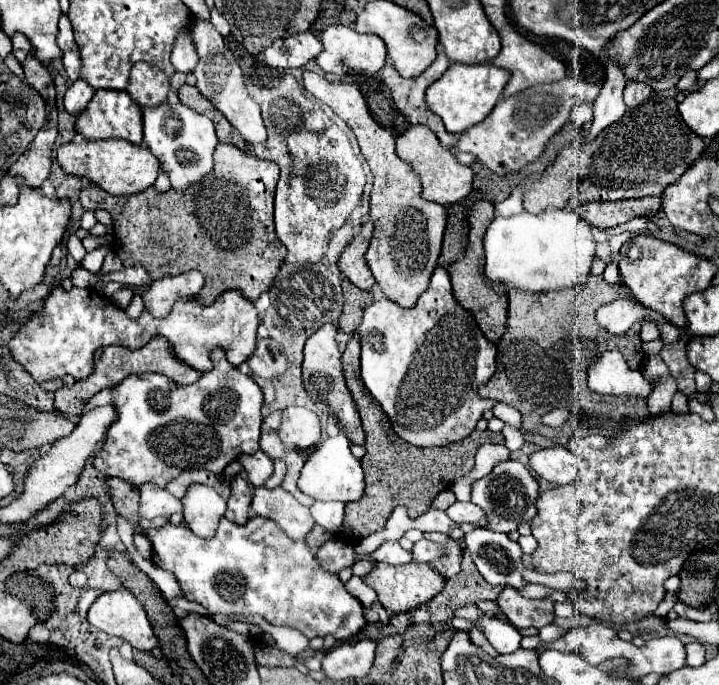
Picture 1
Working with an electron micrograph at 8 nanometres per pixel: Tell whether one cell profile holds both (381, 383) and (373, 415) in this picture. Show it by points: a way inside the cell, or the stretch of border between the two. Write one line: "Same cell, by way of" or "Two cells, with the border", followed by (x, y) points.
Two cells, with the border (358, 334), (361, 345), (360, 373), (367, 390), (371, 392), (373, 398), (387, 413), (393, 425), (393, 430), (405, 442), (418, 447)

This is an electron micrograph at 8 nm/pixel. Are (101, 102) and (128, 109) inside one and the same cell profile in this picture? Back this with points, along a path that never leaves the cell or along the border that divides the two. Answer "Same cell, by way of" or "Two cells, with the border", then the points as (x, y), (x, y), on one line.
Same cell, by way of (103, 101), (111, 116)

